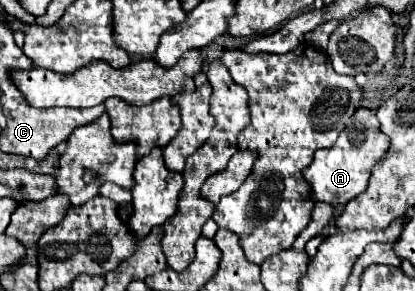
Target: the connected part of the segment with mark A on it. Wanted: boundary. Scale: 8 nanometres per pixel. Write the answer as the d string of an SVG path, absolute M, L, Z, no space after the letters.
M359 108L353 114L353 122L339 134L337 142L331 148L317 150L313 162L301 172L303 178L311 184L311 198L315 202L327 202L327 204L347 204L355 196L359 196L369 182L371 168L383 154L387 152L387 136L379 130L379 120L373 110Z

